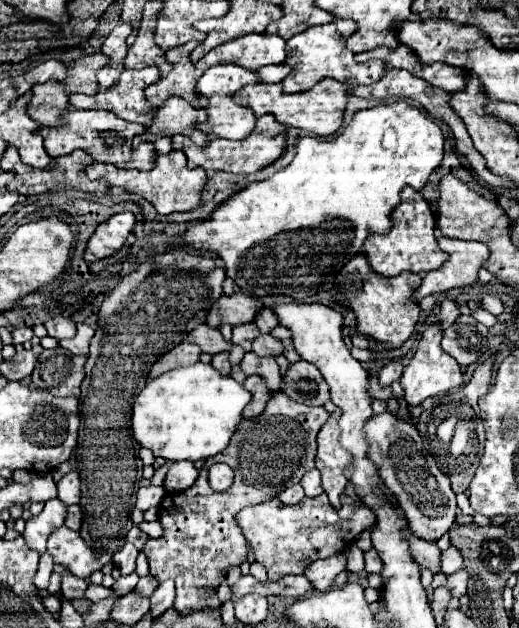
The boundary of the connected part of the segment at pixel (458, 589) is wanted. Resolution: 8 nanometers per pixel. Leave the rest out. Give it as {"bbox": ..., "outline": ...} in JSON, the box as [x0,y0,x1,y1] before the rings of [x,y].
{"bbox":[447,570,469,598],"outline":[[[457,570],[455,574],[447,576],[447,588],[449,588],[451,596],[461,598],[467,592],[467,582],[469,582],[467,570]]]}

